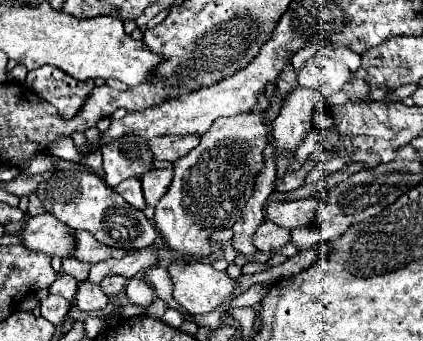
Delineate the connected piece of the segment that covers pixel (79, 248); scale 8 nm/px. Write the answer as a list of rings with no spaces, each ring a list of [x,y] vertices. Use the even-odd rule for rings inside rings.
[[[74,230],[72,234],[74,234],[72,258],[76,258],[76,260],[88,262],[88,264],[96,264],[96,262],[100,262],[100,260],[126,256],[126,250],[104,246],[104,244],[100,244],[90,232],[86,232],[86,230]]]

